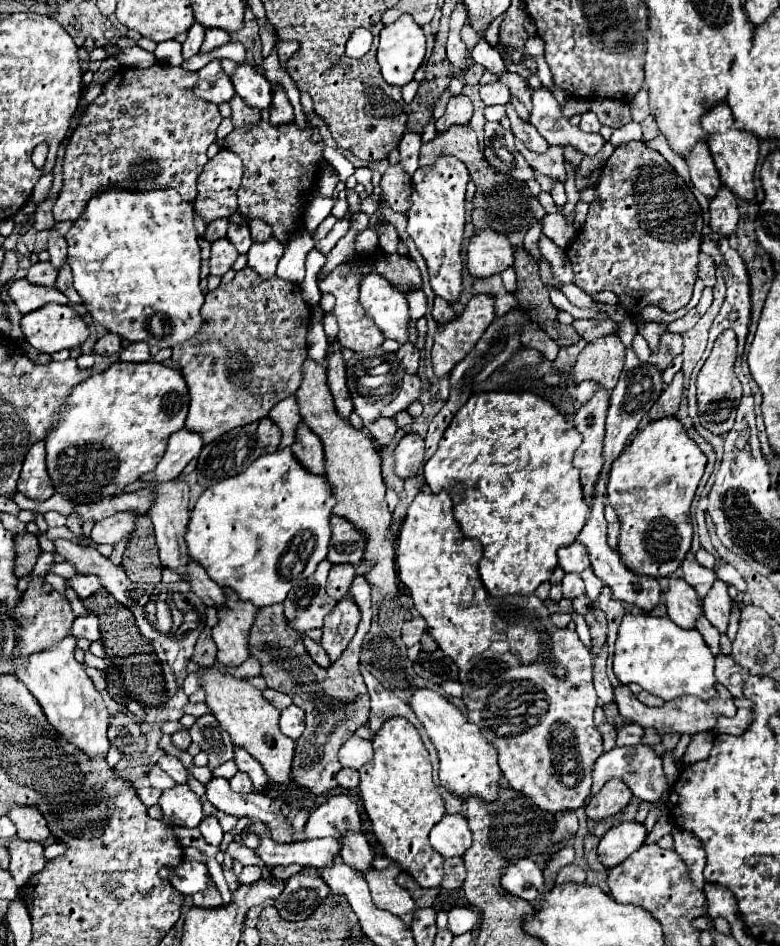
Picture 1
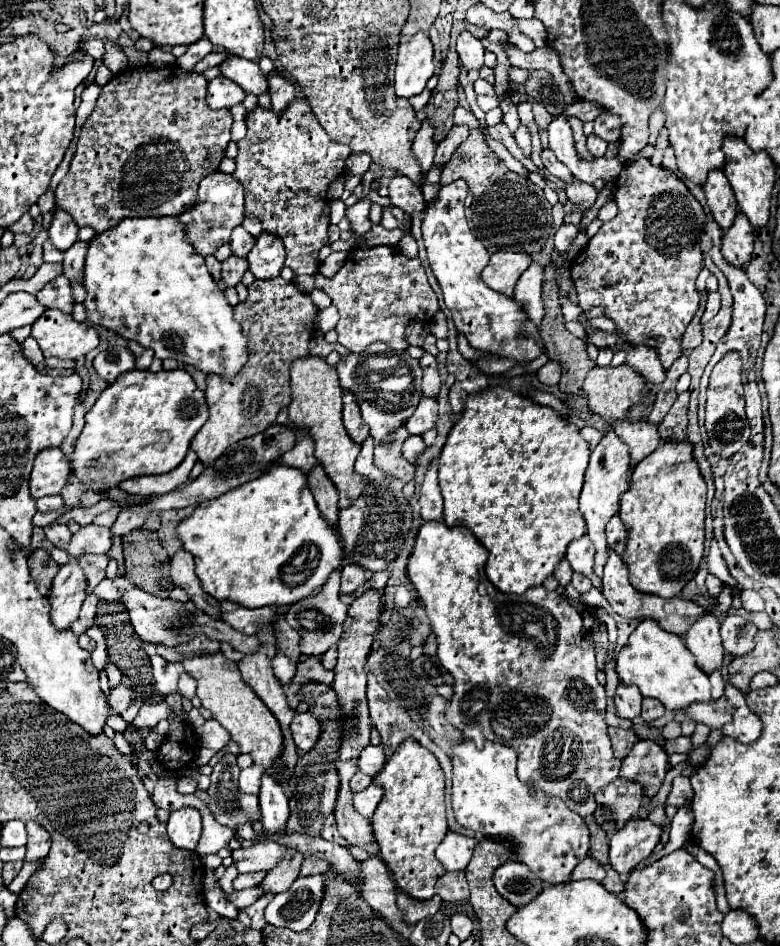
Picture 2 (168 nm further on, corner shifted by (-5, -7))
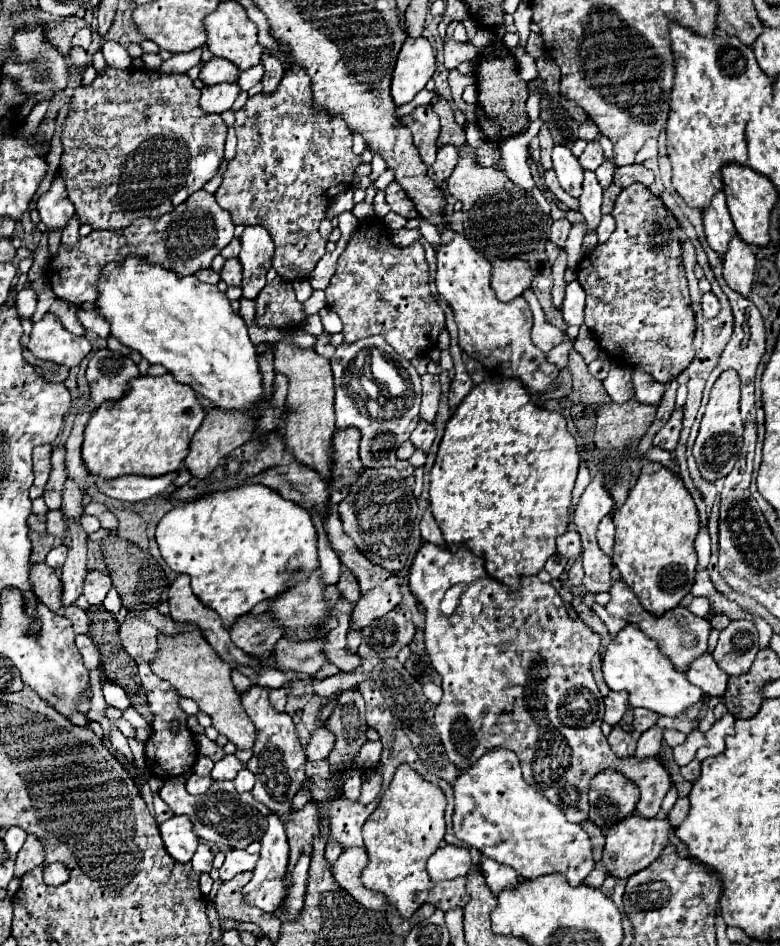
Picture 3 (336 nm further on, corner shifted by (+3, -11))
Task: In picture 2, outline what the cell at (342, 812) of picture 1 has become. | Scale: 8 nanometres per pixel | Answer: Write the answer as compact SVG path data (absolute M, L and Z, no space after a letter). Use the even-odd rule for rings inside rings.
M372 782L372 786L368 786L364 792L358 792L354 794L354 804L356 804L356 810L364 816L364 818L370 818L376 810L376 806L380 804L382 800L382 794L384 790Z

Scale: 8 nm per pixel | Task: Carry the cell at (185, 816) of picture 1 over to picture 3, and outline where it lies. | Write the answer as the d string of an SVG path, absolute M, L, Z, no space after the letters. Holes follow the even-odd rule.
M172 816L170 820L160 824L160 834L168 854L178 862L188 862L196 852L200 838L192 828L192 820L188 816Z

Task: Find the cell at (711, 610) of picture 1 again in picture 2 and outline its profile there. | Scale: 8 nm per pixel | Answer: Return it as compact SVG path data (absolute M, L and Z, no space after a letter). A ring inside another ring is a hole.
M736 614L728 616L720 626L720 636L724 642L726 654L730 654L732 658L738 658L752 652L756 632L758 628L746 616L736 616Z

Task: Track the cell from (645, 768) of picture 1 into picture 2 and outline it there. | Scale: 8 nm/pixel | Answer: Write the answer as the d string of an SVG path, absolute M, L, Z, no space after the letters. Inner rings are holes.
M638 740L622 760L620 776L642 784L646 796L654 796L668 770L668 754L654 740Z

